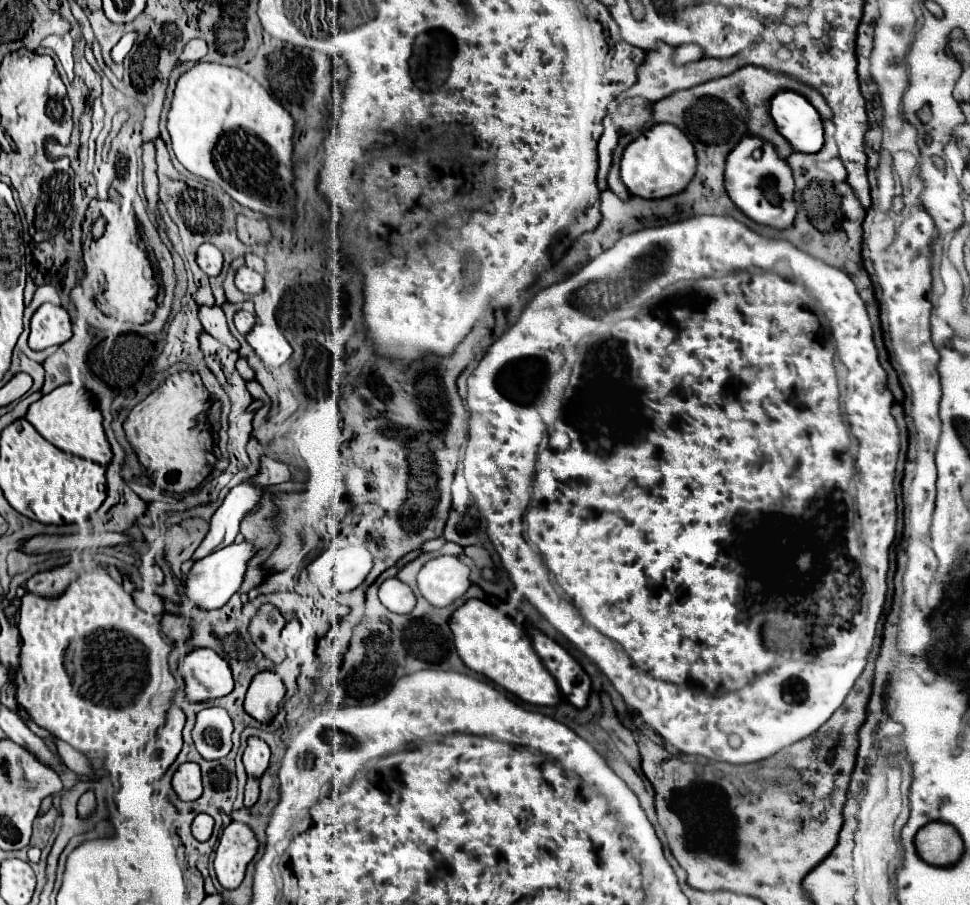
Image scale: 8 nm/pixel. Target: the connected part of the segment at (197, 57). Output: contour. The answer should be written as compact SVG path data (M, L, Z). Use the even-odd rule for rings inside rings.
M192 39L192 41L184 47L184 51L182 51L182 55L180 55L180 61L202 61L202 59L206 57L206 53L208 53L206 41L202 41L202 39Z

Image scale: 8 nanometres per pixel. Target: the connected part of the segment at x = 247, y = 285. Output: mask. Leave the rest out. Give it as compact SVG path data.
M240 267L236 273L236 287L242 293L248 295L258 295L264 291L264 277L256 271L252 271L250 267Z

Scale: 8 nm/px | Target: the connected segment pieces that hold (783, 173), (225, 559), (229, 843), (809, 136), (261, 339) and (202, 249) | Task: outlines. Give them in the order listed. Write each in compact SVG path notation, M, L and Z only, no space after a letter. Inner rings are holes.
M744 135L740 143L730 151L726 159L726 191L734 205L742 209L750 219L762 225L770 225L776 229L786 229L794 223L796 205L792 199L794 193L794 175L790 165L778 157L776 149L754 135ZM770 185L770 195L768 187Z
M240 541L240 543L232 543L226 549L220 549L218 553L208 555L202 561L196 561L194 567L188 573L186 579L186 591L188 597L200 607L200 609L214 609L214 607L222 607L242 585L246 569L250 559L258 553L258 549L250 543L250 541Z
M232 821L224 829L214 859L214 869L222 887L236 889L242 883L246 875L246 867L254 859L258 845L260 843L254 831L244 823Z
M782 89L772 97L772 119L796 151L818 153L822 149L822 119L804 95Z
M256 323L256 327L246 335L246 339L266 365L282 365L292 355L292 347L280 329Z
M204 243L198 247L198 255L196 255L196 261L200 265L200 269L210 275L210 277L216 277L220 275L222 271L222 265L224 265L224 257L222 257L222 251L210 243Z

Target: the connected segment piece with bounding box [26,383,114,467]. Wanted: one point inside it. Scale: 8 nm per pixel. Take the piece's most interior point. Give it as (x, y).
(68, 417)

